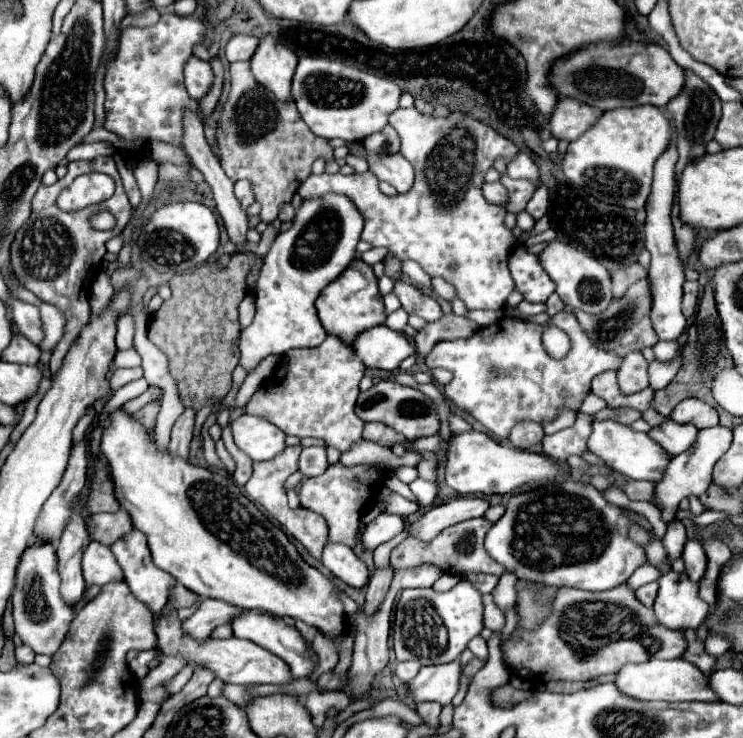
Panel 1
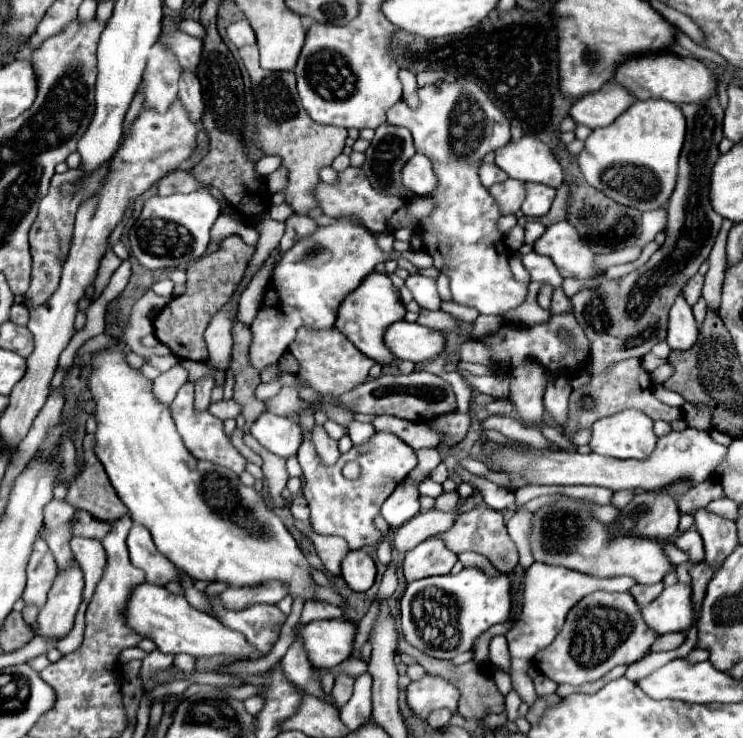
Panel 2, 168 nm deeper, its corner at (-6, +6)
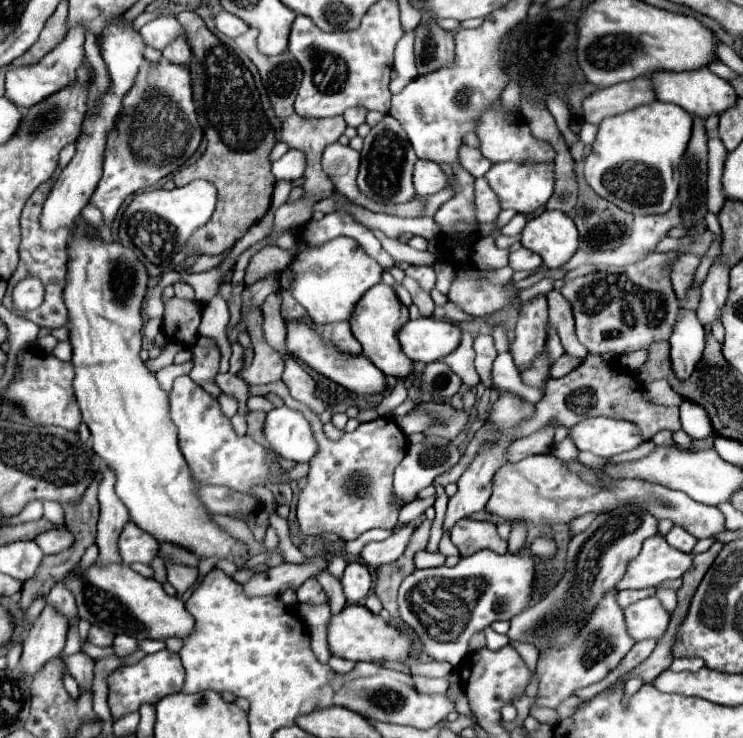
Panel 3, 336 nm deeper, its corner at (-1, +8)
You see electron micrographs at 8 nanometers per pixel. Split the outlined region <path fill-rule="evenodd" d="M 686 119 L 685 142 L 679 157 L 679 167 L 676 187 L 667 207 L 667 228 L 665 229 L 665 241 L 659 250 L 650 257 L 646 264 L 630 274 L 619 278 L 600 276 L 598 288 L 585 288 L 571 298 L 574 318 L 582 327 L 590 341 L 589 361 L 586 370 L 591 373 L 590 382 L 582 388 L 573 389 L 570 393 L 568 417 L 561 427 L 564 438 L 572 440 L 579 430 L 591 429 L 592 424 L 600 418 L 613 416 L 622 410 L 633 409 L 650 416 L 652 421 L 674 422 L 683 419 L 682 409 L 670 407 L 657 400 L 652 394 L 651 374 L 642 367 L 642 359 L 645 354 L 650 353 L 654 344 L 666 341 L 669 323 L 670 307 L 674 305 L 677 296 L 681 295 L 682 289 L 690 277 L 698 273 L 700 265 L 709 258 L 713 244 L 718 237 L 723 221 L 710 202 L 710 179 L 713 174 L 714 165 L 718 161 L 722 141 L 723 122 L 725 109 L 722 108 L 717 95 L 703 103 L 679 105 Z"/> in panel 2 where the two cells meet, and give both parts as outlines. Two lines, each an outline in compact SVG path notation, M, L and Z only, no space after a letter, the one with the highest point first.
M717 95L703 103L679 105L686 119L685 142L679 157L676 187L667 207L665 241L646 264L619 278L600 276L598 288L585 288L571 298L574 318L590 341L586 370L597 374L619 360L643 357L654 344L666 341L670 307L690 277L709 258L723 221L710 202L710 179L718 161L725 109Z
M641 357L619 360L612 366L606 367L597 374L591 374L590 382L582 388L573 389L570 393L568 417L561 427L561 434L564 438L572 440L579 430L591 429L592 424L600 418L613 416L622 410L633 409L650 416L652 421L674 422L683 419L682 409L670 407L657 400L652 394L651 374L642 367Z

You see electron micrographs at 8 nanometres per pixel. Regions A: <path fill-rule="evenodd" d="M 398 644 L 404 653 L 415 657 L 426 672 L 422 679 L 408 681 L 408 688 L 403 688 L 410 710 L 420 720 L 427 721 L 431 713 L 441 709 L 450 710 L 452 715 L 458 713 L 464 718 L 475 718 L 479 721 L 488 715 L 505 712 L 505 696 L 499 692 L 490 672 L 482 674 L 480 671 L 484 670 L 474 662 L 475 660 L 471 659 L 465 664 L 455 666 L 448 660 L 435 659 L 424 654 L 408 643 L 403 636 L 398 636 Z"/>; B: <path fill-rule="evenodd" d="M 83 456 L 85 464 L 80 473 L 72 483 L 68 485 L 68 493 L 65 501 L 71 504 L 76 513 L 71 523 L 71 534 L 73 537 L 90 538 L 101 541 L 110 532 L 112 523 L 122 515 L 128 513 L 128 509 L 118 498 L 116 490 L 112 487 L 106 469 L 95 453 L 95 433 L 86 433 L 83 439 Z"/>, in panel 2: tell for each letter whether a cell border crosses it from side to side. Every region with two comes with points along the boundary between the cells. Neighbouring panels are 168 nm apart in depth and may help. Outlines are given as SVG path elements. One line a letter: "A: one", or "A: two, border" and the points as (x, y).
A: two, border (426, 673), (443, 677), (458, 690), (457, 712)
B: two, border (77, 510), (84, 509), (98, 520), (111, 523)

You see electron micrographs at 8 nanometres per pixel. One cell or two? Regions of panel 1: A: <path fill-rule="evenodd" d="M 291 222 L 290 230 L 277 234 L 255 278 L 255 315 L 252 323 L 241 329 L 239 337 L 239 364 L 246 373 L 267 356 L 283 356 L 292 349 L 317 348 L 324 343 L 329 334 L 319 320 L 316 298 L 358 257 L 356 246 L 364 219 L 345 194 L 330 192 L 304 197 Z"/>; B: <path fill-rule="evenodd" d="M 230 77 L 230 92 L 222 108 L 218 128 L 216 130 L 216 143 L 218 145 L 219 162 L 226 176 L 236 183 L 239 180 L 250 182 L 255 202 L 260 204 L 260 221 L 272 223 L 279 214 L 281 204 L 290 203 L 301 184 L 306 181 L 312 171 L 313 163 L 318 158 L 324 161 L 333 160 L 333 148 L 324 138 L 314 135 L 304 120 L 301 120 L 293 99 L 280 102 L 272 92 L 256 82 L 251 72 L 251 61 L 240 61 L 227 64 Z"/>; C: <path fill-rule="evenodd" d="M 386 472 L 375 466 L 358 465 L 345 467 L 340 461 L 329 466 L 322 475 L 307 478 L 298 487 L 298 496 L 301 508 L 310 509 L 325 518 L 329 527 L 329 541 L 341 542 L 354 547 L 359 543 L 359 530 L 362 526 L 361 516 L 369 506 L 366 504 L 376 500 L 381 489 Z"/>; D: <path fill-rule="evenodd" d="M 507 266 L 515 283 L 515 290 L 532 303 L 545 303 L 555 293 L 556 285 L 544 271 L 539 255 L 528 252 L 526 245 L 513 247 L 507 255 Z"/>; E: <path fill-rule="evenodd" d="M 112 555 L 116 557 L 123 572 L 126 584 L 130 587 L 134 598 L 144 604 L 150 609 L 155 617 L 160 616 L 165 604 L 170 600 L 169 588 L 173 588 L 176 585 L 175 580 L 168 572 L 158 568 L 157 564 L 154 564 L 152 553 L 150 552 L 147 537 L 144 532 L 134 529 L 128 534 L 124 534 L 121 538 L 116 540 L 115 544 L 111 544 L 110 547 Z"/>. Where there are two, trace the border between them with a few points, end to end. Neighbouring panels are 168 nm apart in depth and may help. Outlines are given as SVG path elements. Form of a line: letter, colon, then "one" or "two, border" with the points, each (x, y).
A: one
B: one
C: one
D: one
E: one

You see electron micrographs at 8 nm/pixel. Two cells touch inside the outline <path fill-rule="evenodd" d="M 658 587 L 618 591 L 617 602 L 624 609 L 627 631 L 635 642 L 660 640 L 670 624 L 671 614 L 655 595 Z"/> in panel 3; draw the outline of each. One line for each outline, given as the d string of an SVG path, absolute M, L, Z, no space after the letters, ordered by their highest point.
M650 587L643 589L624 589L618 591L617 602L622 609L625 609L630 604L634 604L634 602L639 602L640 600L655 595L657 590L658 587Z
M656 595L634 602L624 609L627 631L635 642L660 640L670 624L671 614Z

